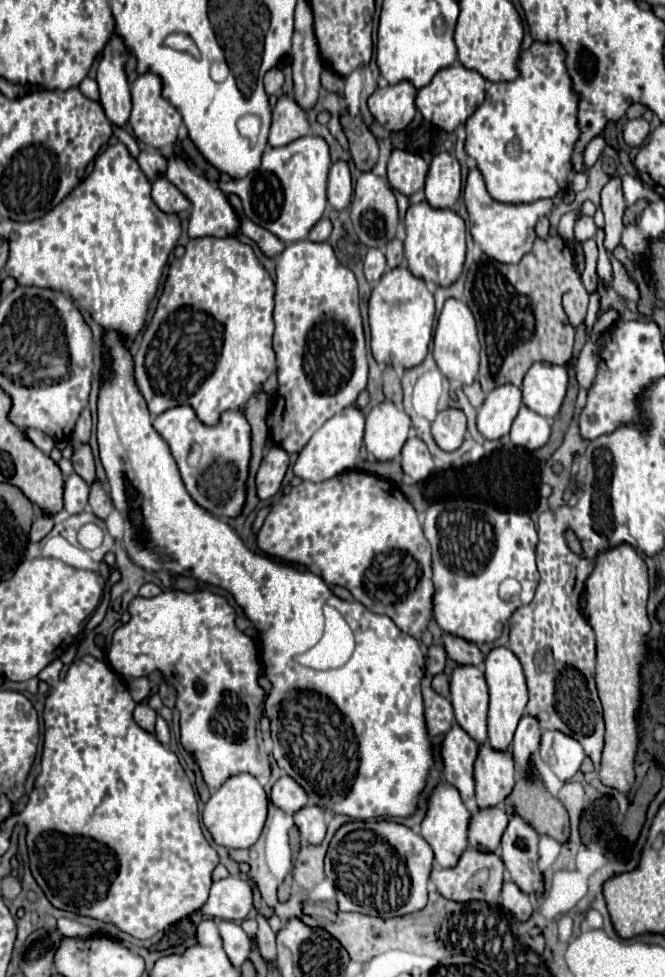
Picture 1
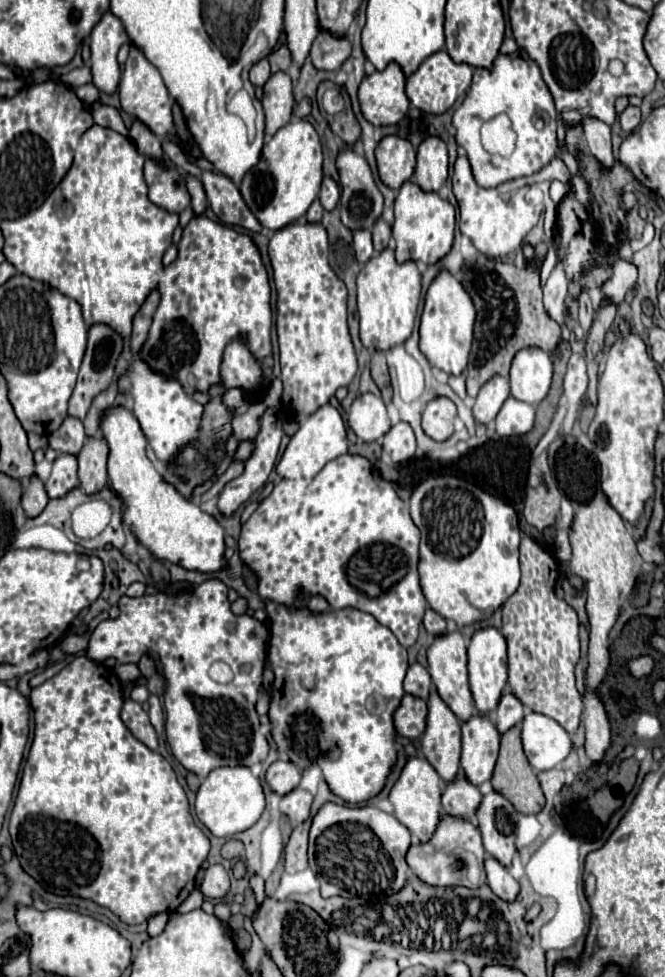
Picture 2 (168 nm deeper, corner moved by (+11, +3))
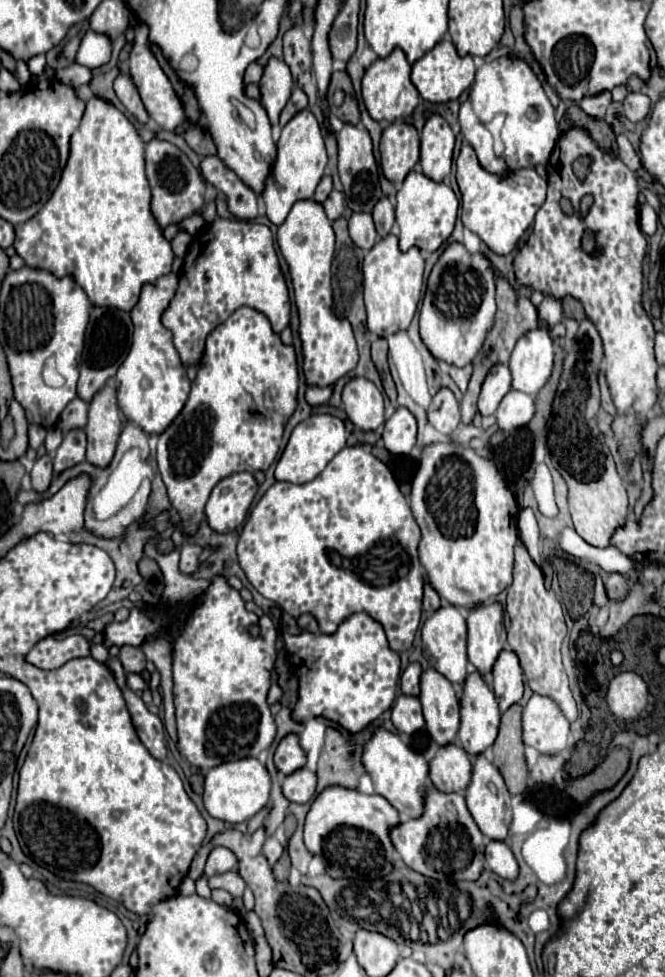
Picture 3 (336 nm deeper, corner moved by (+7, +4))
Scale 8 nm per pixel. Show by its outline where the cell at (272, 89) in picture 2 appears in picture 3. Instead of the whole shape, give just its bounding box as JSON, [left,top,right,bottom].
[258,58,294,126]

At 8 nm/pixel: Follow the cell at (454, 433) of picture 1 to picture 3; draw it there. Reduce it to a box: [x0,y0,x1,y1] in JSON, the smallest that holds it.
[428,388,460,436]

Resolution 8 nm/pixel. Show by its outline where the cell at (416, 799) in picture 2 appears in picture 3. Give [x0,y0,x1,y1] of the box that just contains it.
[362,726,428,820]

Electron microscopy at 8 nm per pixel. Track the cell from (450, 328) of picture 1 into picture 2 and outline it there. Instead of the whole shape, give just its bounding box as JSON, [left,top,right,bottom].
[420,271,474,375]

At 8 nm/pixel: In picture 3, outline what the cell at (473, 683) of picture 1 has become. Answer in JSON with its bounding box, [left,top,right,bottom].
[420,604,468,684]

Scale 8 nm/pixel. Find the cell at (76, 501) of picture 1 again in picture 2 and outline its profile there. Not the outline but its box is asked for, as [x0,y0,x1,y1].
[46,455,78,499]

